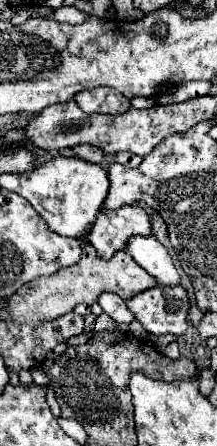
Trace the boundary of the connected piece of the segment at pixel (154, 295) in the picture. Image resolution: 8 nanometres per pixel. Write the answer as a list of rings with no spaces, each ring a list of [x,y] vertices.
[[[156,285],[128,299],[128,309],[152,335],[182,335],[186,331],[186,317],[190,301],[186,289],[178,285]]]

